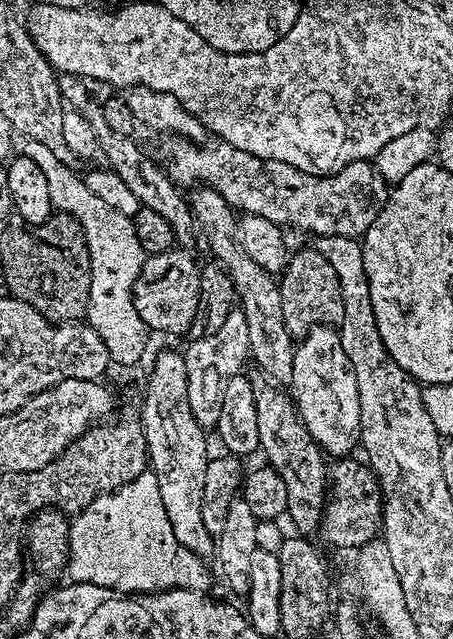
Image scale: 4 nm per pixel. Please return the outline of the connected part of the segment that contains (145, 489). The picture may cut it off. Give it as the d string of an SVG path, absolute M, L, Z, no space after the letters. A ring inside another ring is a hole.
M147 469L140 477L136 477L136 481L95 497L82 512L70 519L70 553L65 569L69 582L100 585L127 595L157 593L172 587L206 593L211 590L210 571L202 563L205 563L203 556L192 553L180 545L180 541L176 541L176 533L172 533L172 521L168 521L164 501L160 501L160 485L153 470Z

